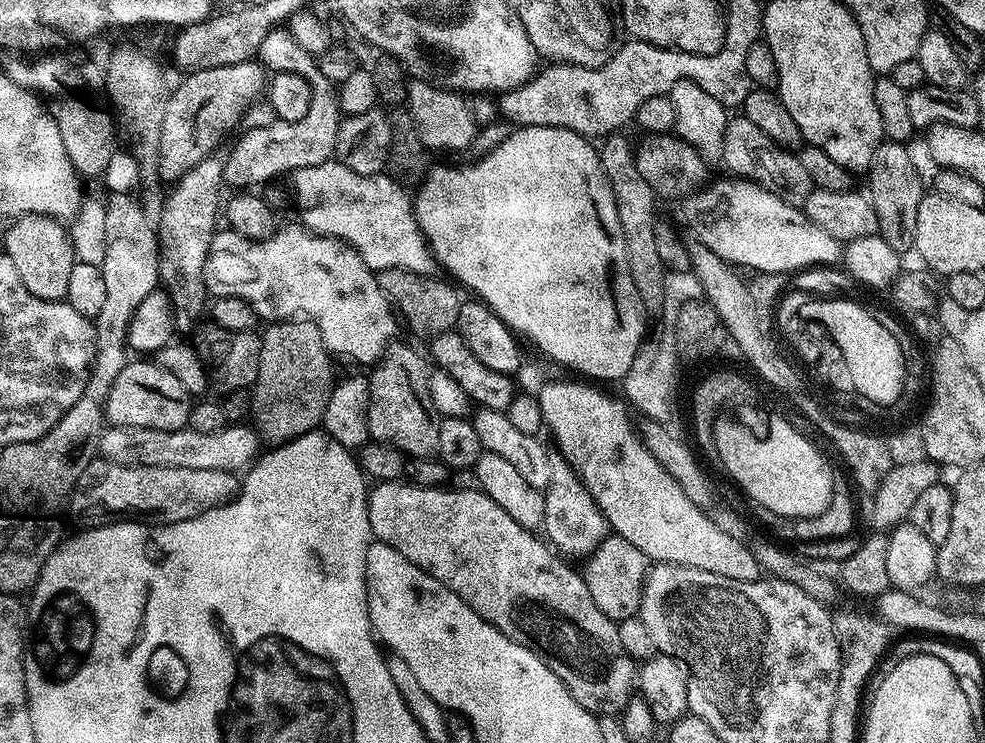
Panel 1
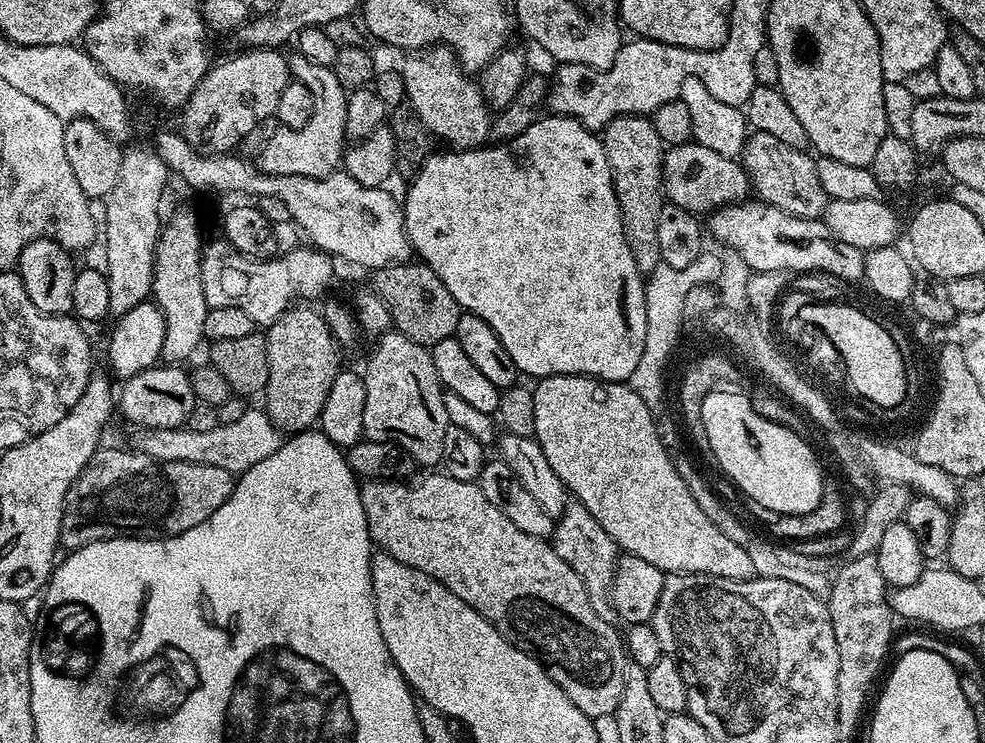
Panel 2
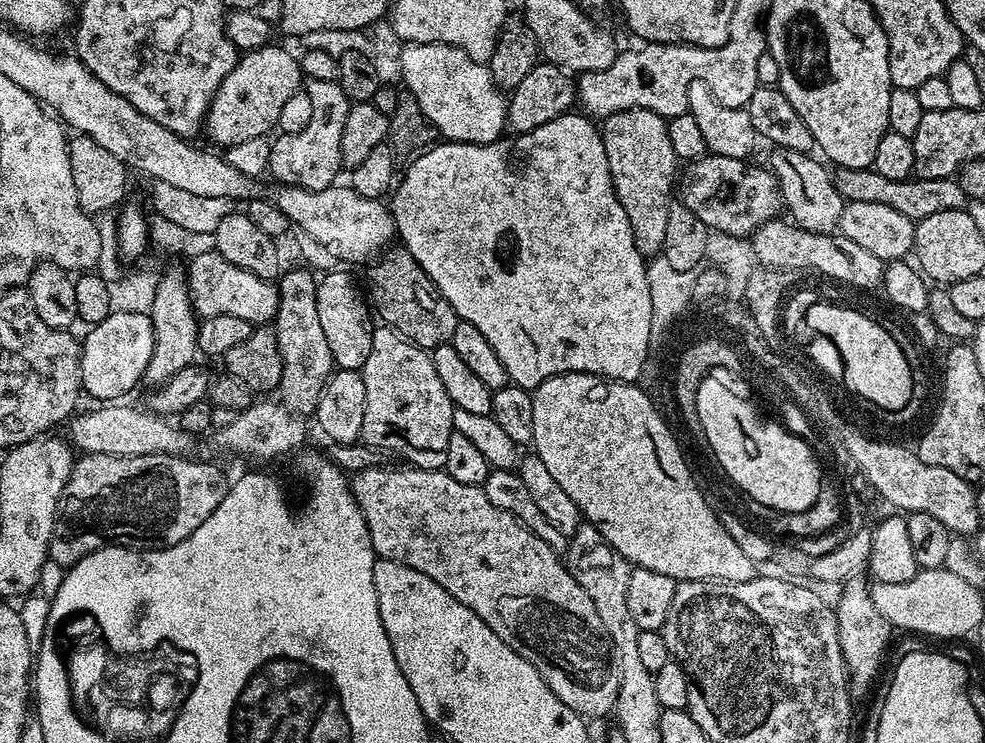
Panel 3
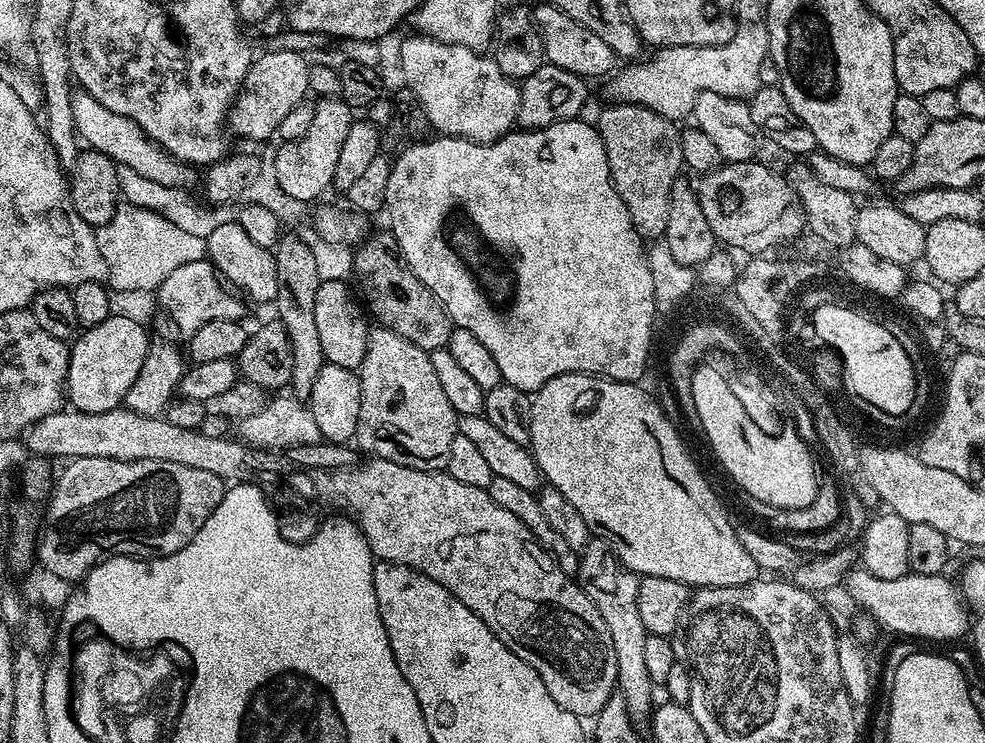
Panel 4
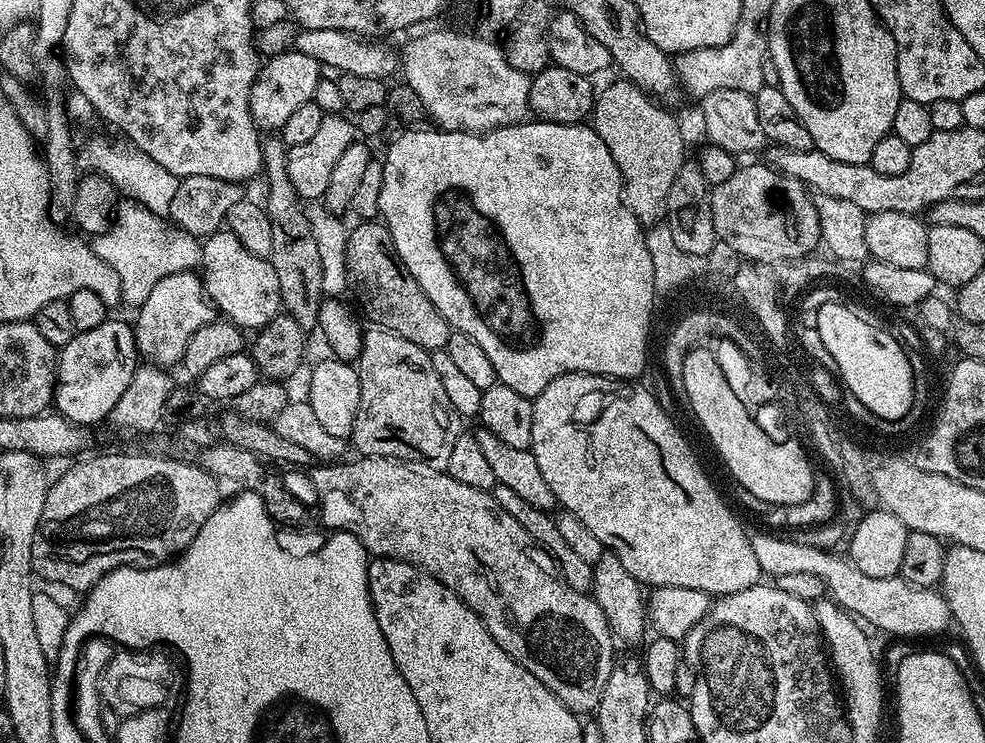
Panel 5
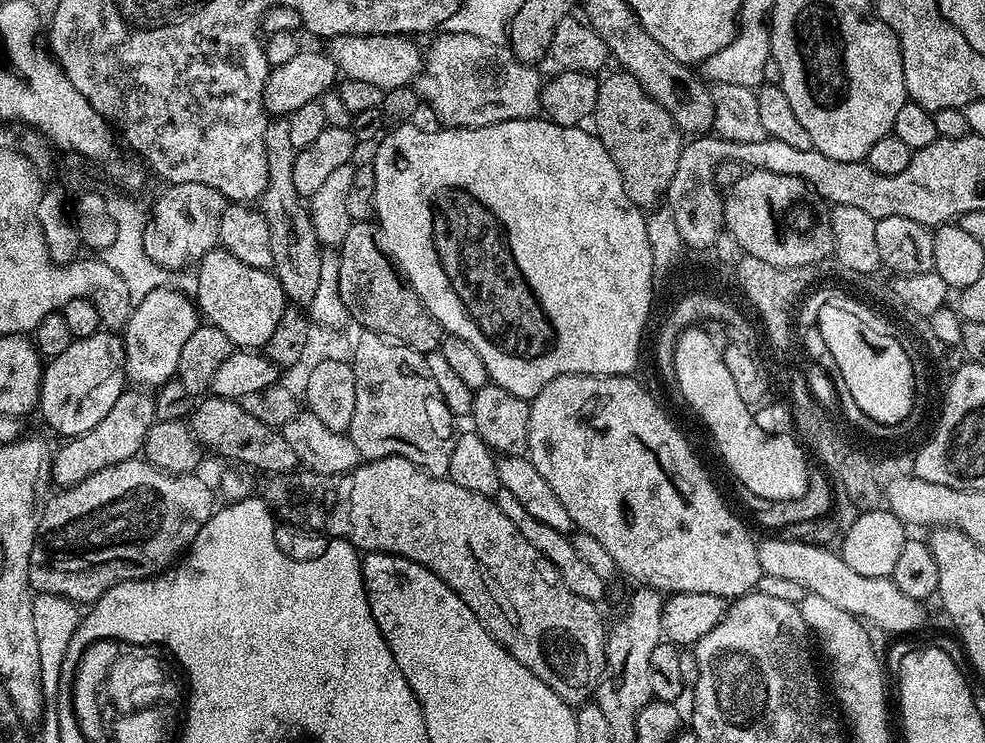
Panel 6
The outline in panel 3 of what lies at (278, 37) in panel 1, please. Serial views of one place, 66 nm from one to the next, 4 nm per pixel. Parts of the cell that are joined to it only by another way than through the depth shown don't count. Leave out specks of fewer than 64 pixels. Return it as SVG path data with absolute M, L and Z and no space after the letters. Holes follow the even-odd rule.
M309 79L306 90L310 94L314 114L310 114L306 130L293 136L280 134L272 140L268 172L273 181L322 190L333 187L337 183L336 175L342 171L342 130L345 129L350 101L340 83L334 80Z

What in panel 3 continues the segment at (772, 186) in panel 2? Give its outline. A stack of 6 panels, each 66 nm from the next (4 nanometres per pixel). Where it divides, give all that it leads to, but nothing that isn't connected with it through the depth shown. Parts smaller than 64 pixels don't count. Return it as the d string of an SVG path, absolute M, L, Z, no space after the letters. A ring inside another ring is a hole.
M773 147L771 151L766 164L780 187L780 199L786 212L789 212L787 215L791 223L811 232L835 233L839 229L846 201L842 194L838 194L833 173L827 172L815 160L815 155L807 152L778 147Z

